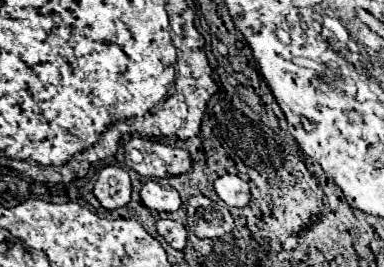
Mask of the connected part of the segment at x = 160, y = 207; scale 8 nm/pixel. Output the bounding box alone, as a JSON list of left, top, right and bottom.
[140,181,182,211]

